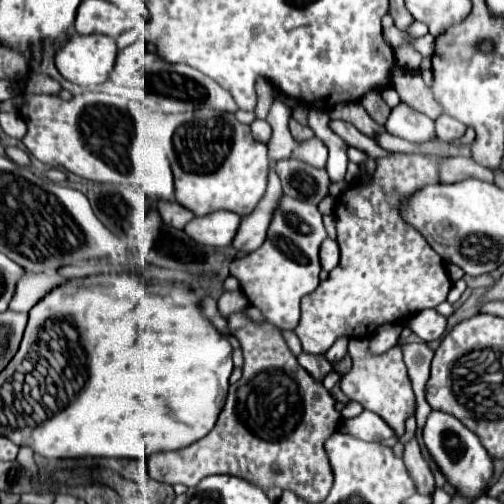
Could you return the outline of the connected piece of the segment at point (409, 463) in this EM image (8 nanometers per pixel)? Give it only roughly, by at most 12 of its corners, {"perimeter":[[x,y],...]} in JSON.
{"perimeter":[[417,440],[405,444],[403,462],[419,494],[431,496],[435,480]]}

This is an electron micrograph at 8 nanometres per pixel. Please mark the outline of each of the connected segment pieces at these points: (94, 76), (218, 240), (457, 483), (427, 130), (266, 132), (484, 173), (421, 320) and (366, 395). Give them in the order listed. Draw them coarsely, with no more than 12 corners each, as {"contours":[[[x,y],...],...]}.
{"contours":[[[73,34],[55,54],[59,74],[79,86],[109,78],[117,44]],[[227,210],[193,218],[183,230],[199,244],[233,242],[241,216]],[[433,410],[423,442],[459,496],[477,500],[493,460],[455,416]],[[399,102],[385,130],[409,142],[435,136],[433,120]],[[265,120],[251,124],[253,138],[267,144],[271,138],[271,126]],[[463,156],[443,160],[445,184],[467,178],[493,182],[493,170]],[[433,308],[409,318],[411,330],[423,340],[439,340],[447,318]],[[351,338],[341,390],[401,438],[417,408],[401,348]]]}

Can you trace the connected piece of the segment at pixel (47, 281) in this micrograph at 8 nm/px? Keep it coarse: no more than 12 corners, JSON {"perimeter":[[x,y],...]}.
{"perimeter":[[25,274],[17,280],[9,310],[29,312],[53,288],[59,274]]}

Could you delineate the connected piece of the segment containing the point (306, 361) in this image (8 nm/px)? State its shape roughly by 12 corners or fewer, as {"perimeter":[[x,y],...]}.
{"perimeter":[[301,352],[299,364],[317,380],[333,368],[325,354]]}

